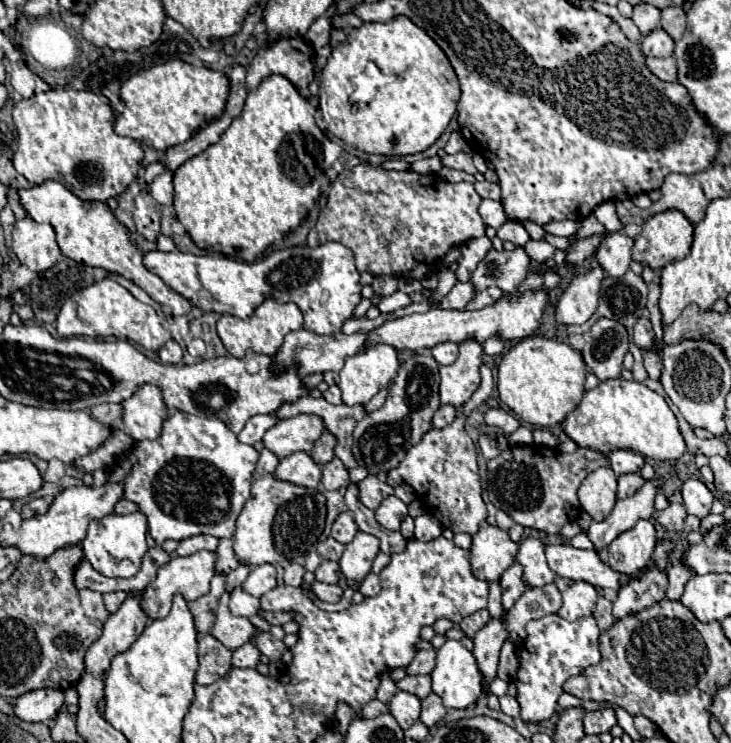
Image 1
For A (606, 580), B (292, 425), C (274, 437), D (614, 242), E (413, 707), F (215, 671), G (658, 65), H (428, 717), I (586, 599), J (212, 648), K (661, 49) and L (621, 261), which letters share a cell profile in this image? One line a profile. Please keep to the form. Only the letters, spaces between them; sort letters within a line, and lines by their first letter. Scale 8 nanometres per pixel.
A
B C
D L
E
F J
G
H
I
K

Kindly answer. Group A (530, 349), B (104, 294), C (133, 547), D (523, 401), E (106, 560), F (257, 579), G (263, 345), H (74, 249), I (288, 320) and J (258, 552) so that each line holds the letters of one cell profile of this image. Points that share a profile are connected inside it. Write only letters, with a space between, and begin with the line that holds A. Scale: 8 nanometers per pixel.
A D
B
C E
F
G I
H
J

